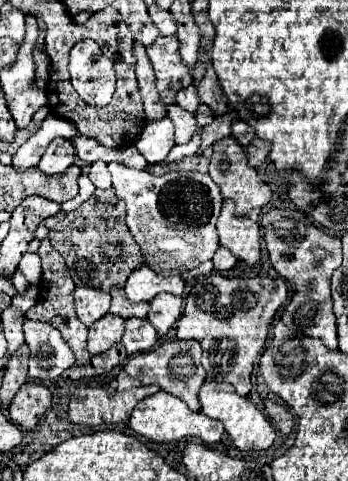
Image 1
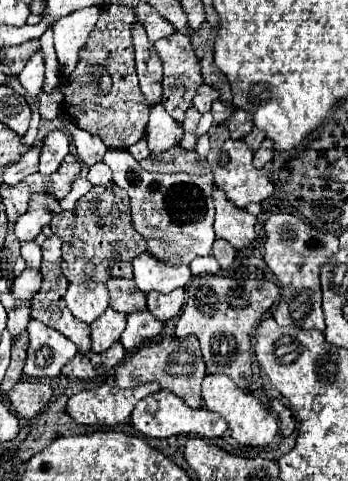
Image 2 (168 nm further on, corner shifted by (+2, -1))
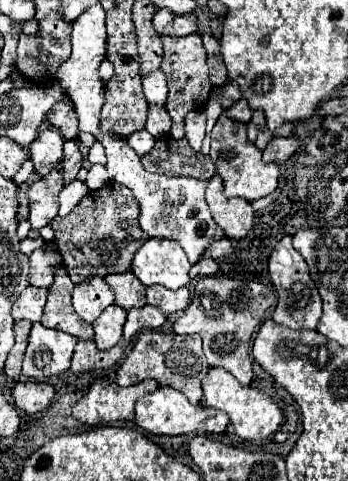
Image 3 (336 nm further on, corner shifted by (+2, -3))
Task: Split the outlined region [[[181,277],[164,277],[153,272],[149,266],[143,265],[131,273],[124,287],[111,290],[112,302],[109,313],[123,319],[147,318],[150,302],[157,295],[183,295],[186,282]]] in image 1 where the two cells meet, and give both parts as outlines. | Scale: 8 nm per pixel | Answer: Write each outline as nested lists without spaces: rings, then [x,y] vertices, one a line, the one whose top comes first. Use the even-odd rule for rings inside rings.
[[[143,265],[127,278],[124,285],[124,294],[129,302],[150,303],[157,295],[169,293],[174,296],[182,296],[186,282],[182,276],[164,277],[153,272],[147,265]]]
[[[124,287],[111,290],[110,296],[112,296],[112,302],[109,313],[115,314],[123,319],[147,318],[147,313],[149,313],[150,309],[150,303],[129,302],[124,294]]]

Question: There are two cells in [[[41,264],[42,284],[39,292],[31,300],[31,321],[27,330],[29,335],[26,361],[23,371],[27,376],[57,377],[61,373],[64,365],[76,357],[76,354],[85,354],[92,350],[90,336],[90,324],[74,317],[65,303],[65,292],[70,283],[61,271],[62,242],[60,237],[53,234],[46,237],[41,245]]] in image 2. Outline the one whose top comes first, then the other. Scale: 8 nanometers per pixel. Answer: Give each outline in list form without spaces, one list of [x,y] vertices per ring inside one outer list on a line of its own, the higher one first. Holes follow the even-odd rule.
[[[55,234],[51,235],[51,237],[46,237],[41,245],[41,254],[40,273],[42,273],[42,284],[39,292],[30,299],[32,304],[31,319],[41,321],[41,323],[59,331],[59,333],[75,343],[80,354],[85,354],[92,350],[90,324],[83,323],[83,321],[74,317],[65,303],[65,292],[70,283],[67,282],[66,277],[63,276],[61,271],[62,242],[60,237],[57,237]]]
[[[29,321],[26,331],[29,343],[23,371],[27,376],[57,377],[64,365],[79,353],[73,341],[41,321]]]

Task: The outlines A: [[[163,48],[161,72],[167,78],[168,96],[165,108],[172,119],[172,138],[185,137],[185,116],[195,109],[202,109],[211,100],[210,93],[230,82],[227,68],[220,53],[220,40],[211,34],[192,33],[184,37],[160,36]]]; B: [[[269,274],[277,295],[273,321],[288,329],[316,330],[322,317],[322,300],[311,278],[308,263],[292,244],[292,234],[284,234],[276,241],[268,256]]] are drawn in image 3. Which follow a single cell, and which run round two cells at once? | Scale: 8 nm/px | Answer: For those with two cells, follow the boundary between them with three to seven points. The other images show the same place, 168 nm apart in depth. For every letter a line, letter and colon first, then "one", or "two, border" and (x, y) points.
A: two, border (202, 34), (201, 41), (205, 49), (207, 74), (210, 83), (215, 88)
B: one

